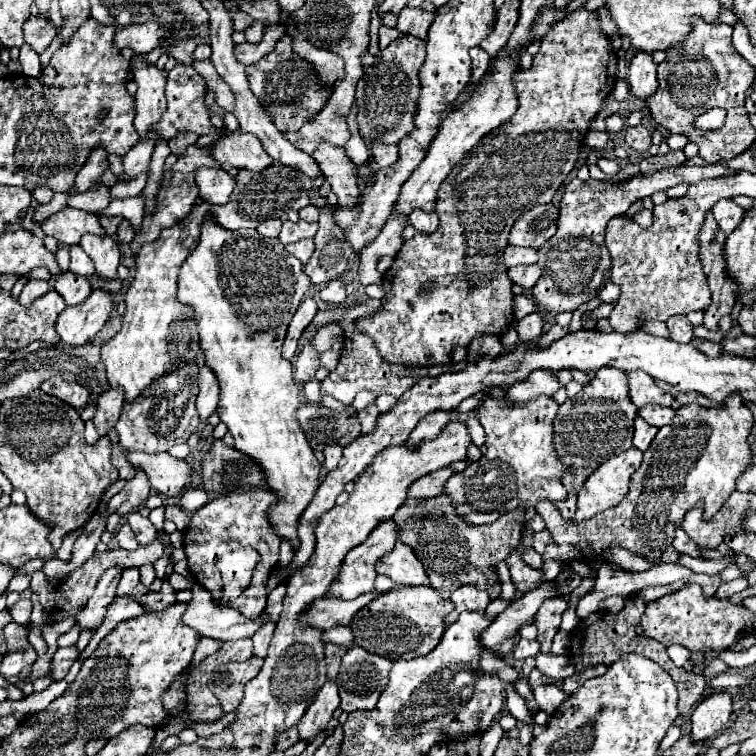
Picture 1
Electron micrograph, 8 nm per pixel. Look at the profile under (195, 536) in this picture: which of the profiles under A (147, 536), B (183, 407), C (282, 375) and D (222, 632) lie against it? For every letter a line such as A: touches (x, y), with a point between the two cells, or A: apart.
A: apart
B: apart
C: touches (267, 512)
D: touches (206, 591)

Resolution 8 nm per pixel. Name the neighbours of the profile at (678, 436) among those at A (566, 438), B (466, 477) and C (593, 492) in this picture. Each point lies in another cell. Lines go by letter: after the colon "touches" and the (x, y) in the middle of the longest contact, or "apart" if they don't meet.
A: touches (560, 512)
B: touches (544, 500)
C: touches (618, 502)

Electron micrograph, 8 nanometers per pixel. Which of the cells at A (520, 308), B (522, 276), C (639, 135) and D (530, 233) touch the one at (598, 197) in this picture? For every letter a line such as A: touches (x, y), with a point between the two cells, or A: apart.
A: touches (535, 302)
B: touches (540, 276)
C: apart
D: touches (554, 232)

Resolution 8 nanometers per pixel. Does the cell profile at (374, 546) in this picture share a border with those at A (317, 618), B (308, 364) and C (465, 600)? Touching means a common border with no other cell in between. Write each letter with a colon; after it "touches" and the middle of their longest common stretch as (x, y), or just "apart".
A: touches (349, 599)
B: apart
C: apart

